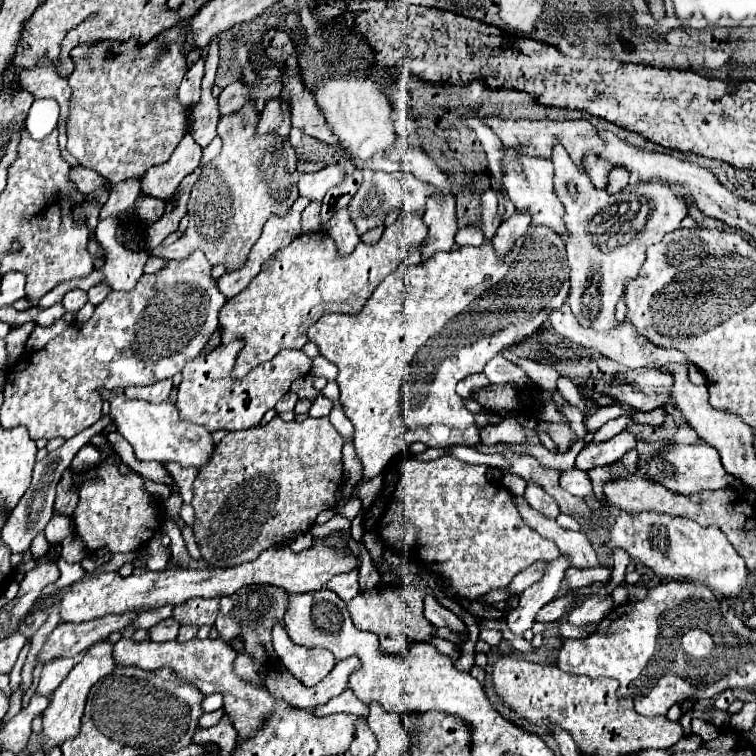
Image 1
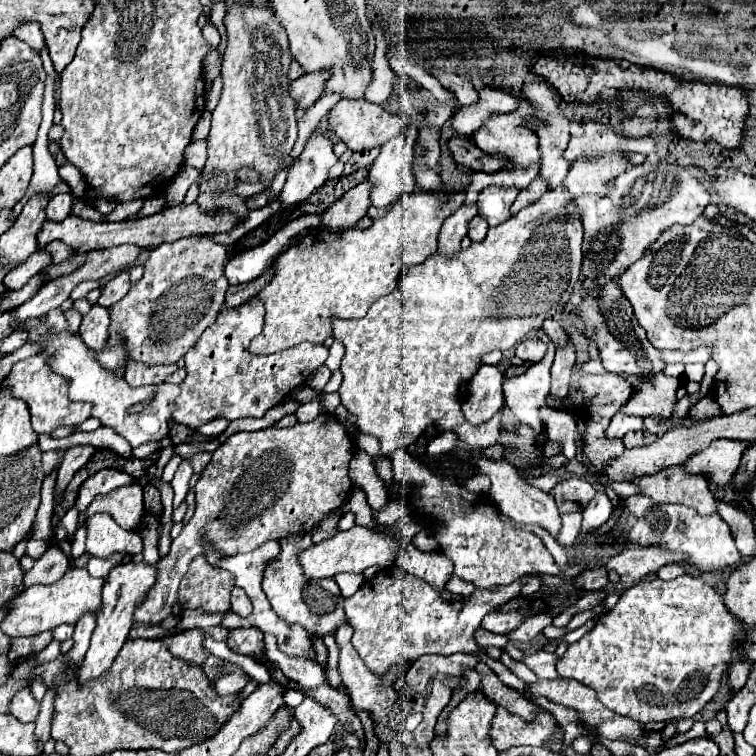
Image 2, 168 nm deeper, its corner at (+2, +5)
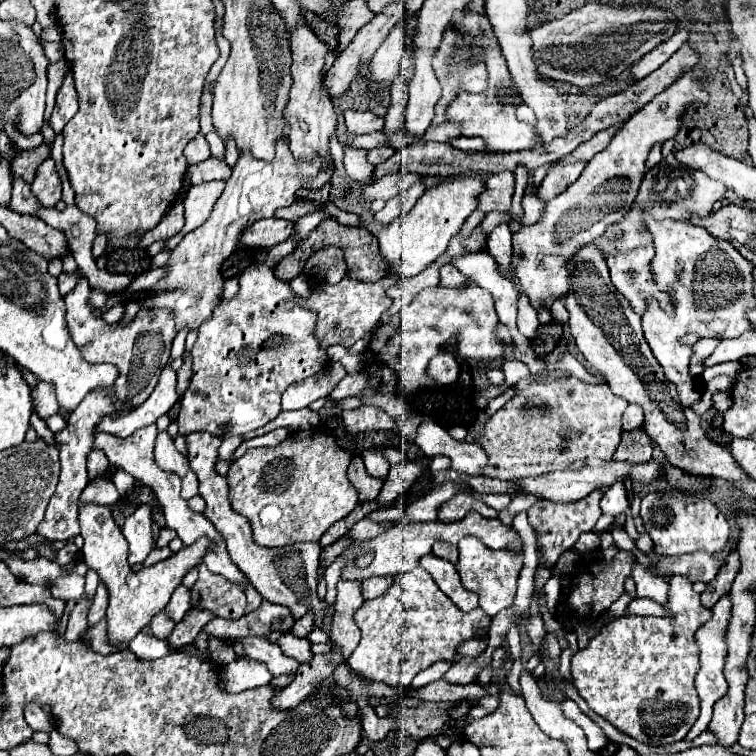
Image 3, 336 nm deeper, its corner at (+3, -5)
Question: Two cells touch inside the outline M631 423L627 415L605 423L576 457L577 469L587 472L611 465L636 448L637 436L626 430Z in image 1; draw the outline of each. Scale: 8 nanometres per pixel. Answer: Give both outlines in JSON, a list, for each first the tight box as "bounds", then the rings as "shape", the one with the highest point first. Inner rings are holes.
[{"bounds":[592,415,633,443],"shape":[[[627,415],[621,416],[617,419],[612,419],[597,430],[592,442],[598,443],[607,441],[618,433],[626,430],[631,423],[633,423],[633,420]]]},{"bounds":[575,430,637,472],"shape":[[[624,430],[607,441],[586,443],[584,449],[576,457],[575,466],[587,472],[601,466],[611,465],[636,448],[636,442],[637,436]]]}]

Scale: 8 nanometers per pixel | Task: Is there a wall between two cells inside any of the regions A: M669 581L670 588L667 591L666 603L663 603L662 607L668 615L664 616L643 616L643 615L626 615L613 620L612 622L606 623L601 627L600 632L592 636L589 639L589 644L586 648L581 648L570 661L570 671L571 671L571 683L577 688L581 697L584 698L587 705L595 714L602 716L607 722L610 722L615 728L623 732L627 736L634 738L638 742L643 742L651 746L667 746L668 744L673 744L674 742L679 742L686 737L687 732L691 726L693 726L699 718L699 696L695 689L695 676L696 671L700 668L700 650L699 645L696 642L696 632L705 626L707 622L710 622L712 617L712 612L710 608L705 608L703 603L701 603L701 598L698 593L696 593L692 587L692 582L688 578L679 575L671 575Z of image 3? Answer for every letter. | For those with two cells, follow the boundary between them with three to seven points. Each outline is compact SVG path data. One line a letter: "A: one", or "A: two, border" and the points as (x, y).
A: one

